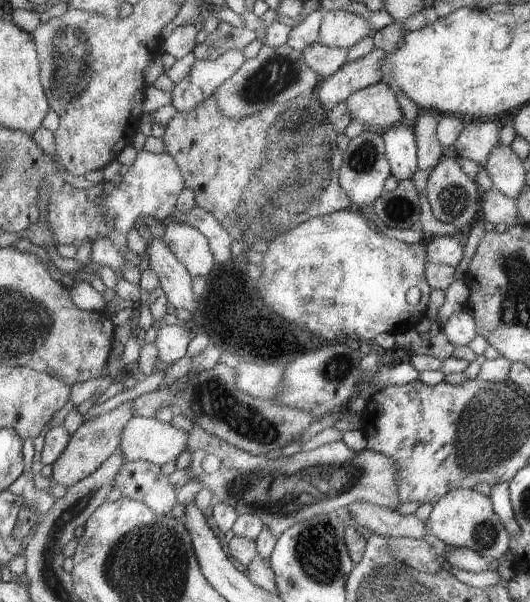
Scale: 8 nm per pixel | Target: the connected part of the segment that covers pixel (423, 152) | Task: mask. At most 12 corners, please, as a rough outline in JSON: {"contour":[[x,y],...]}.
{"contour":[[422,113],[416,123],[422,175],[449,151],[438,139],[441,116]]}

